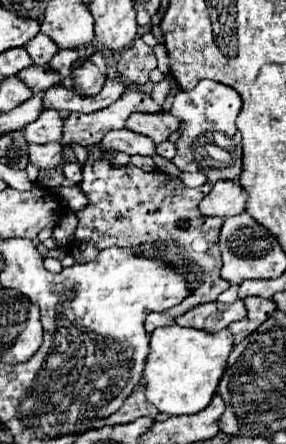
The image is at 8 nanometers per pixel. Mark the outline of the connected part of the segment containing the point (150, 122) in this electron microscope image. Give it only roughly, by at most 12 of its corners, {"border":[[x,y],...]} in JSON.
{"border":[[169,112],[133,114],[125,128],[155,144],[179,128]]}

